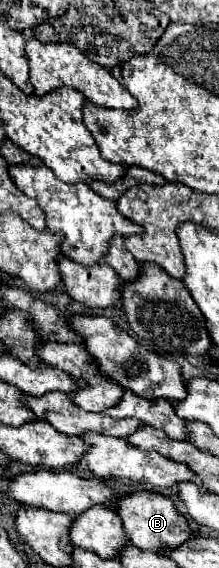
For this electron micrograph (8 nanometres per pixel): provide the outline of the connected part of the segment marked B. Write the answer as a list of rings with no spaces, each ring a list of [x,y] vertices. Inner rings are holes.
[[[149,490],[123,494],[117,500],[117,514],[123,518],[123,528],[129,536],[129,544],[133,544],[139,550],[161,552],[167,546],[175,548],[175,546],[181,546],[193,534],[187,524],[187,518],[177,512],[173,500]]]

